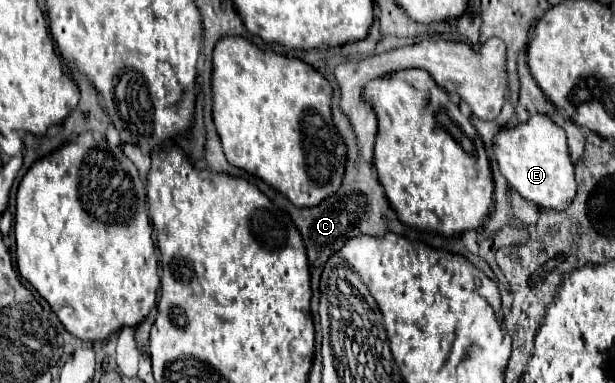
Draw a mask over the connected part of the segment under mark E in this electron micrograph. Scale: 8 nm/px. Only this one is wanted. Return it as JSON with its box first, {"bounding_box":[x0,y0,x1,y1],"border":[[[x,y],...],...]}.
{"bounding_box":[493,114,577,212],"border":[[[535,114],[527,122],[515,128],[503,128],[493,138],[493,150],[501,168],[501,174],[507,178],[509,186],[517,190],[525,200],[541,206],[563,212],[569,208],[577,194],[573,162],[567,150],[565,132],[545,118],[543,114]]]}

